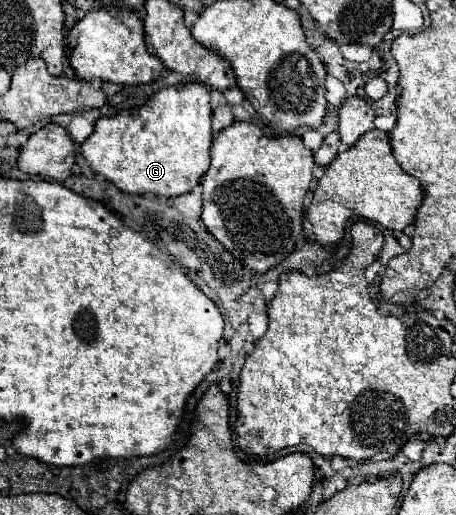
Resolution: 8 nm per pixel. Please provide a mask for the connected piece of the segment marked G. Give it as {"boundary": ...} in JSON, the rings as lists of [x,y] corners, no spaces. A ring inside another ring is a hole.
{"boundary":[[[186,82],[156,92],[134,114],[118,112],[114,116],[102,116],[80,148],[90,168],[104,174],[122,192],[150,192],[170,198],[190,192],[210,168],[210,122],[210,90],[200,82]]]}

